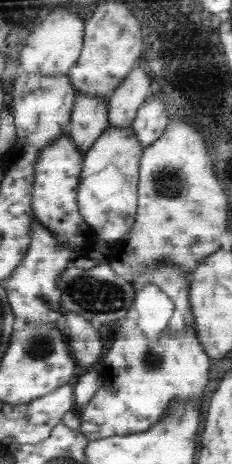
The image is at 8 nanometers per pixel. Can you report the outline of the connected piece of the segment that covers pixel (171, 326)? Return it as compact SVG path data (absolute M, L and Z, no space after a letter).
M163 263L158 270L150 270L136 278L137 285L155 284L171 298L174 312L162 334L150 340L135 326L133 318L123 322L117 333L117 341L113 342L111 350L100 361L104 378L103 387L95 392L95 396L82 407L79 415L81 434L90 441L142 433L161 421L161 417L169 416L169 409L177 401L200 404L199 398L209 382L209 358L205 354L204 346L200 343L196 332L196 320L191 304L191 279L185 270L173 263Z

